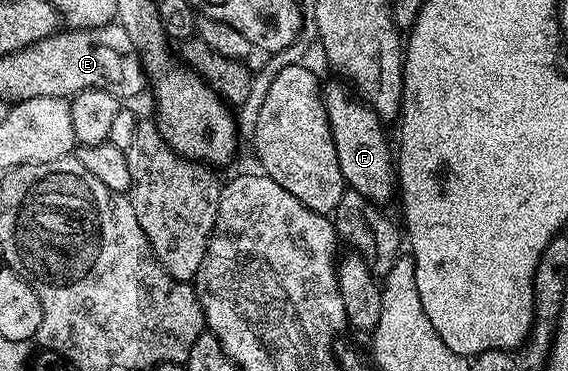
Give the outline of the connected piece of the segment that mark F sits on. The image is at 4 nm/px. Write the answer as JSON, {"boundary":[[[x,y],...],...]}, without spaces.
{"boundary":[[[331,97],[326,108],[342,181],[353,193],[364,196],[369,202],[383,204],[396,194],[396,162],[392,157],[392,146],[382,135],[383,123],[378,115],[369,106],[351,98]]]}

